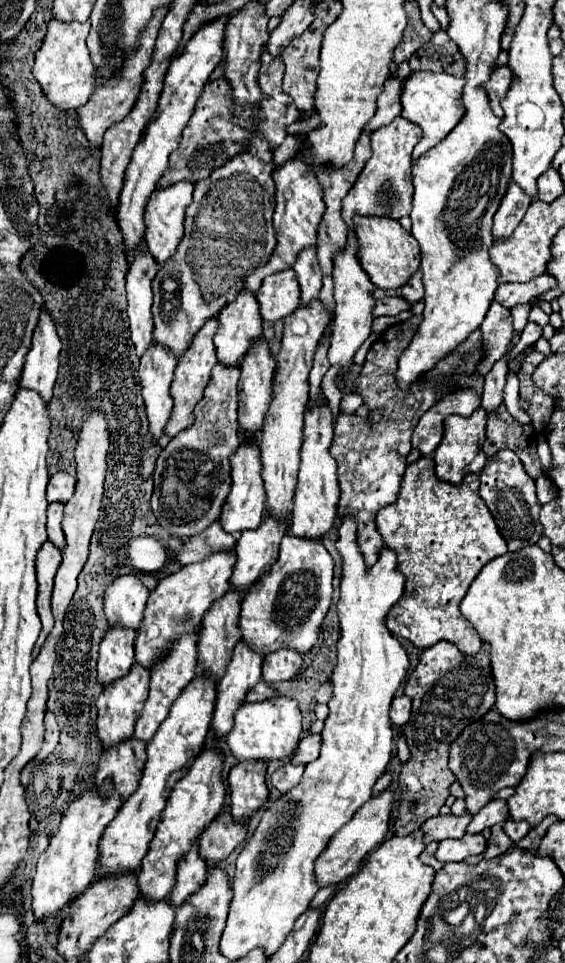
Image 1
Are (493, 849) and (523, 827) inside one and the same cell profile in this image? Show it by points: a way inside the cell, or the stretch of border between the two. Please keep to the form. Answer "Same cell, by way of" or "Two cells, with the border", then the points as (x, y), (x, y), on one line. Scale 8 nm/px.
Two cells, with the border (504, 823), (505, 834), (507, 834), (507, 836), (509, 836), (509, 838), (514, 843)

